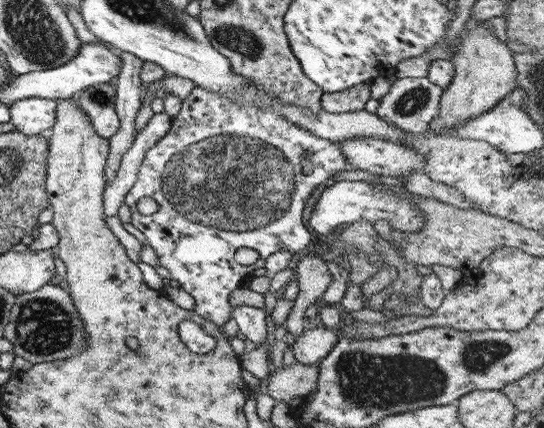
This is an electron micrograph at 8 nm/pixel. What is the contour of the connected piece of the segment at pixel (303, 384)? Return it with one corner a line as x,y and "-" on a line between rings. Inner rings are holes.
319,362
315,365
297,363
281,367
269,375
267,392
276,403
290,406
296,396
303,398
317,389
317,377
319,377

